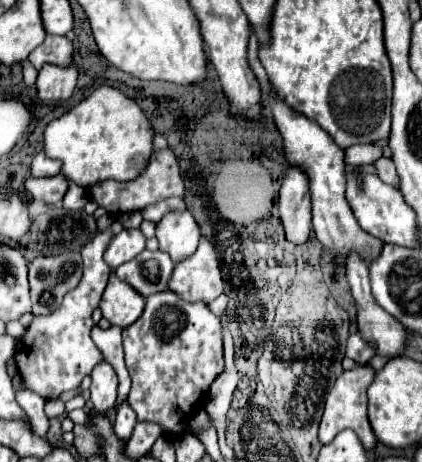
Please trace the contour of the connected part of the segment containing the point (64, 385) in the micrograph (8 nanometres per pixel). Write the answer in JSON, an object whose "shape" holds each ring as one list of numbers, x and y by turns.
{"shape":[[100,232,82,248,84,276,80,284,64,296,64,304,48,316,34,314,32,322,26,326,24,334,16,340,16,366,22,378,22,386,40,394,46,400,58,398,62,392,76,390,86,374,92,372,96,364,104,360,102,352,90,338,92,312,96,310,100,296,106,288,108,268,102,260,104,248,110,242,110,232]]}

